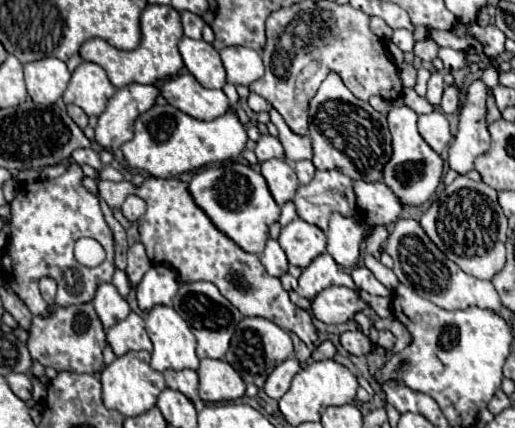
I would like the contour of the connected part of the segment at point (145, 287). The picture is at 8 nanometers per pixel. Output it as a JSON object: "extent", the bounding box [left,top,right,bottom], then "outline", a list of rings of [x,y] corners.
{"extent":[137,265,179,311],"outline":[[[151,265],[137,287],[137,301],[141,311],[151,311],[155,305],[171,305],[179,289],[179,277],[169,265]]]}

